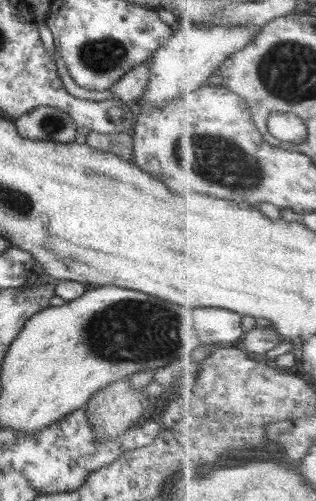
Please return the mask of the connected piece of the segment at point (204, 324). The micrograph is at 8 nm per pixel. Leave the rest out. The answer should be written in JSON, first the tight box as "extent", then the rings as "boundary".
{"extent":[196,308,245,349],"boundary":[[[196,308],[196,327],[205,349],[215,348],[217,342],[239,342],[245,338],[243,315],[225,308]]]}

